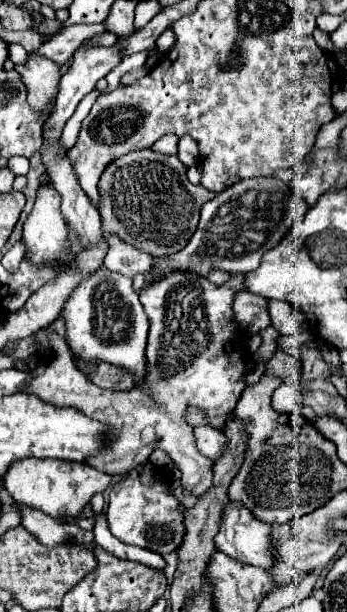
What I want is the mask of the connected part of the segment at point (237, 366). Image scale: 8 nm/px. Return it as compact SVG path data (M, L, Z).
M191 271L165 273L145 283L139 293L151 321L145 351L147 373L139 387L135 385L127 393L97 387L75 367L66 341L55 332L47 331L56 352L55 361L29 369L31 379L25 383L23 391L57 407L75 407L109 427L107 441L99 447L95 457L87 459L87 465L109 475L125 475L129 469L145 463L153 449L159 447L165 449L183 471L183 487L199 497L213 483L213 461L193 447L193 429L187 423L187 409L201 409L205 417L209 417L209 425L223 429L227 415L235 409L245 389L243 375L247 371L247 361L239 323L233 315L233 299L237 291L245 289L243 273L231 273L231 279L223 285L213 285L207 277Z

